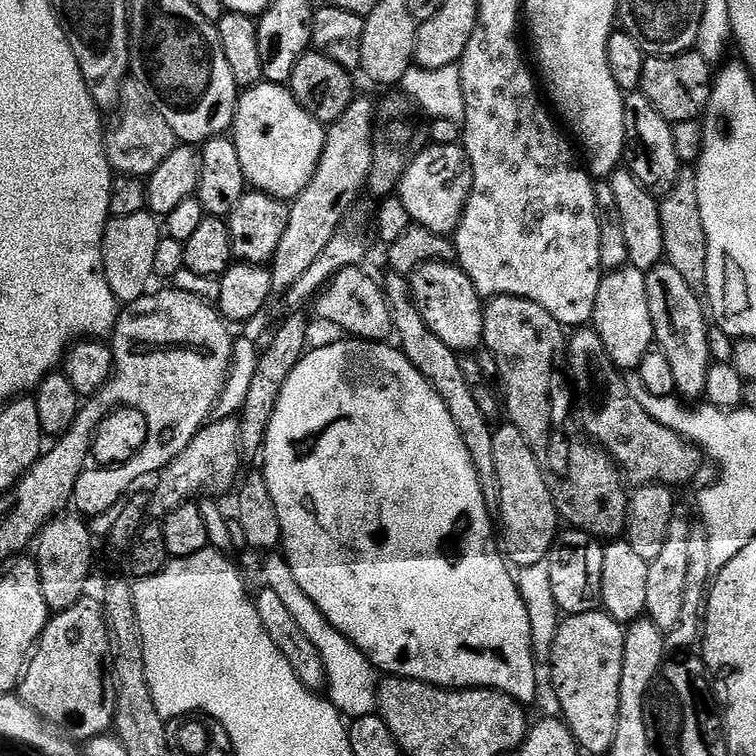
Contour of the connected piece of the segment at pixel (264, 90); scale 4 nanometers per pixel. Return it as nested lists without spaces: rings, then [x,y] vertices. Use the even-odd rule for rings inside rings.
[[[264,80],[261,84],[252,84],[248,89],[239,93],[234,105],[236,117],[232,120],[232,132],[230,139],[236,144],[238,158],[242,162],[245,173],[249,177],[261,180],[263,187],[271,192],[273,197],[280,198],[283,192],[295,193],[298,185],[307,174],[311,175],[315,169],[323,150],[325,140],[325,125],[319,124],[310,113],[307,112],[305,105],[297,100],[295,92],[291,87],[275,84],[272,80]]]

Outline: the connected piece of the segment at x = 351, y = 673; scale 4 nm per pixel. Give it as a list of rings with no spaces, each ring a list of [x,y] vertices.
[[[272,555],[276,556],[270,557],[264,564],[264,572],[268,575],[267,583],[274,590],[278,590],[278,598],[282,598],[282,602],[286,602],[290,614],[294,614],[294,618],[298,618],[298,624],[306,630],[310,640],[316,644],[324,663],[326,689],[328,688],[327,699],[331,700],[344,714],[348,714],[351,708],[367,709],[371,705],[368,703],[372,700],[372,691],[376,688],[376,676],[372,673],[373,661],[361,652],[345,632],[340,632],[324,616],[322,610],[316,608],[316,603],[300,589],[300,584],[296,580],[296,576],[291,573],[291,568],[283,555]]]

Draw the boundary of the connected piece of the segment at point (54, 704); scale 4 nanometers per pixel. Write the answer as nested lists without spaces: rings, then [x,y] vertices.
[[[77,599],[75,602],[59,609],[49,619],[36,647],[25,667],[22,677],[22,688],[27,690],[32,700],[40,708],[55,715],[63,713],[79,713],[80,722],[100,722],[105,716],[100,713],[100,695],[106,691],[106,661],[109,659],[108,651],[108,622],[99,599]]]

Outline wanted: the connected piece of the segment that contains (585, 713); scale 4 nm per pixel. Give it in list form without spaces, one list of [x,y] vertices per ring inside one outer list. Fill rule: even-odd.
[[[599,610],[600,612],[576,612],[573,616],[565,615],[560,622],[560,628],[556,631],[556,637],[552,643],[553,657],[550,661],[550,671],[552,673],[552,684],[556,688],[556,700],[560,703],[559,711],[562,713],[562,719],[565,724],[572,730],[573,736],[576,737],[576,743],[581,749],[601,748],[607,749],[612,743],[615,734],[616,726],[619,718],[619,687],[622,683],[623,676],[623,660],[624,660],[624,644],[625,644],[625,629],[621,626],[615,615],[607,610]]]

